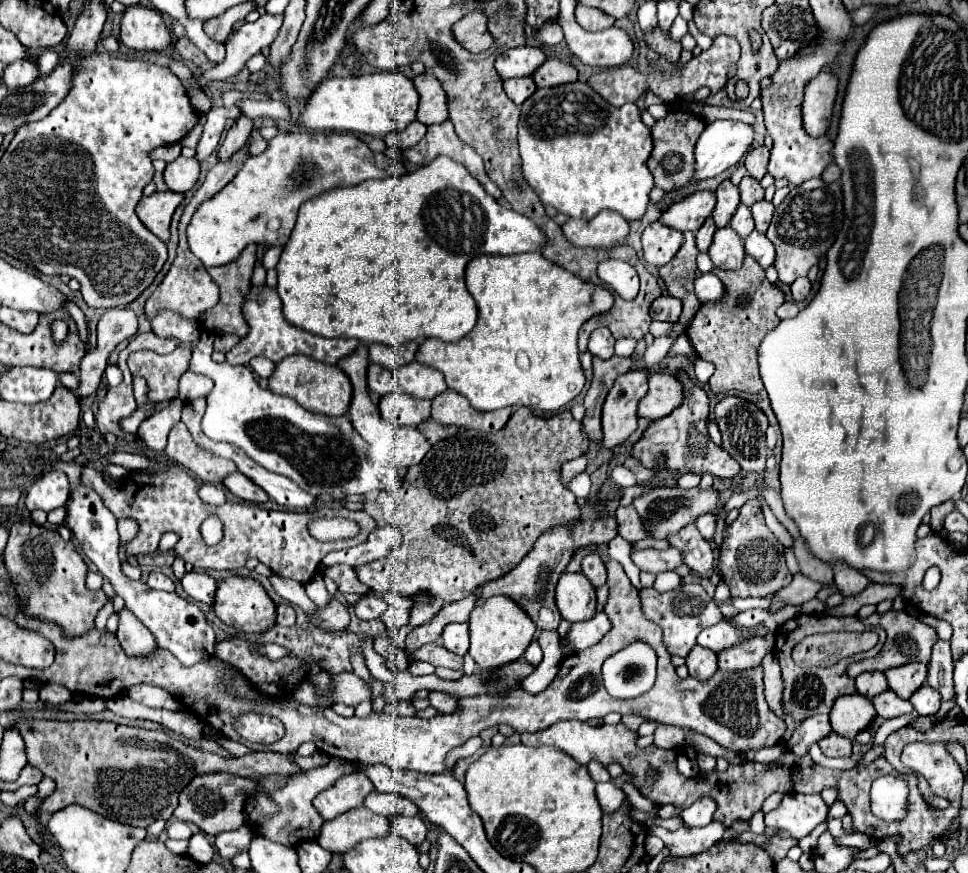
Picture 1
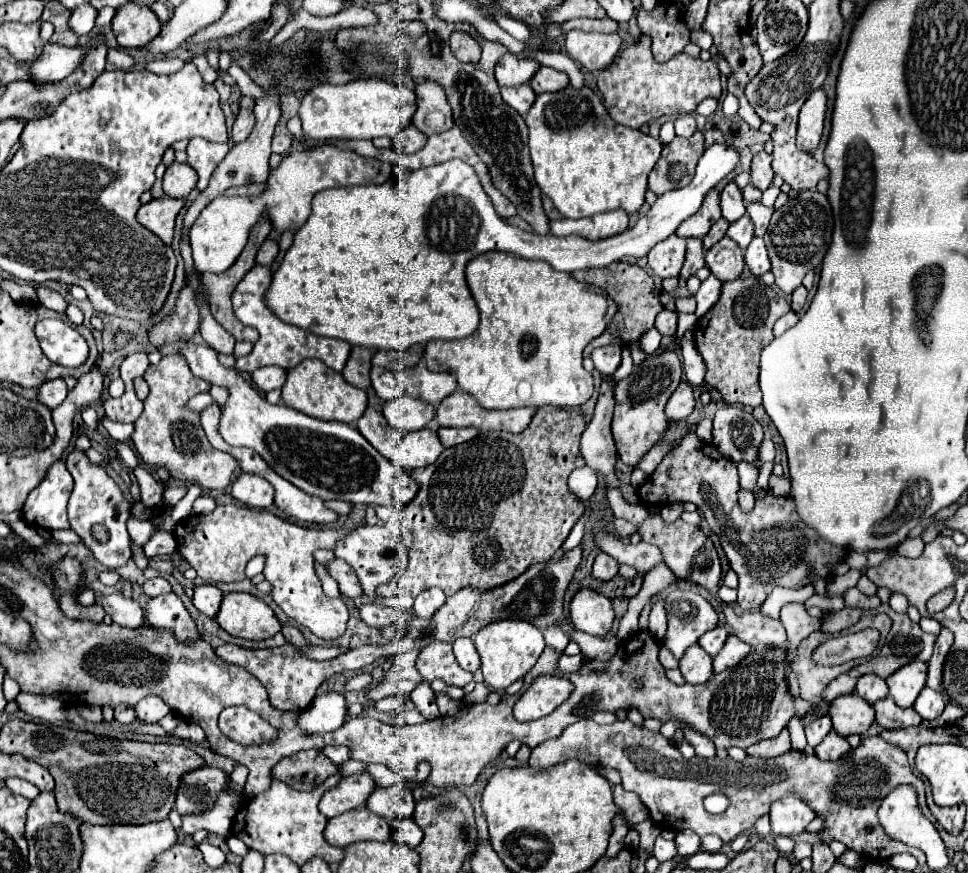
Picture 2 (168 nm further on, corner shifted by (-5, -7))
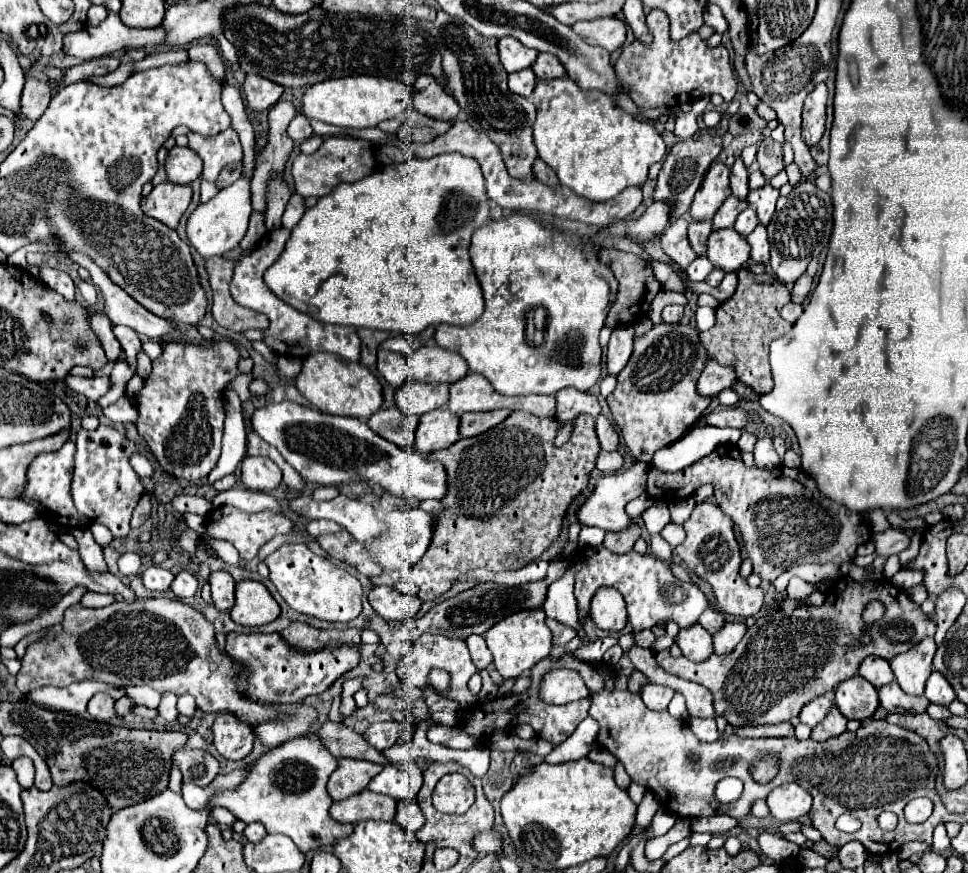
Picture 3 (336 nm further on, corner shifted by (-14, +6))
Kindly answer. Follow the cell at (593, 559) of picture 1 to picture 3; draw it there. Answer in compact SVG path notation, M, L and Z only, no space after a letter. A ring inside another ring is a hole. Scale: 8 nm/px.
M636 521L630 523L628 529L624 531L614 531L614 533L606 533L606 539L604 539L604 547L608 547L610 551L614 553L626 553L634 547L636 539L640 537L640 527Z

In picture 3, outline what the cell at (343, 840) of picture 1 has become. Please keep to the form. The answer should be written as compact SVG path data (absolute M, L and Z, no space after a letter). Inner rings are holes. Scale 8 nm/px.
M364 789L348 799L334 801L330 807L330 815L338 823L352 823L352 825L366 819L392 821L396 815L396 801L388 795Z

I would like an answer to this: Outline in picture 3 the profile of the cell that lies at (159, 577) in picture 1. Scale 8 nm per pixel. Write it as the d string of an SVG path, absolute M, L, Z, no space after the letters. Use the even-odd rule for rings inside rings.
M152 565L152 567L148 567L148 569L142 573L142 585L144 585L148 591L158 591L158 593L162 593L162 591L170 589L170 583L172 583L172 581L174 581L174 575L172 575L168 569L160 567L160 565Z

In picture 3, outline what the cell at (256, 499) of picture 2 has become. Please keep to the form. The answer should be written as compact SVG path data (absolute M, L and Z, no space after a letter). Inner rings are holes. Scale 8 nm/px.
M244 457L240 469L242 483L252 491L272 491L282 481L278 465L268 457Z

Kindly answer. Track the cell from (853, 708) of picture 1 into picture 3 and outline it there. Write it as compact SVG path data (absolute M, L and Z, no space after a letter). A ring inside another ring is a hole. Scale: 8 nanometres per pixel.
M850 677L836 687L836 707L846 719L870 719L878 709L878 693L862 677Z

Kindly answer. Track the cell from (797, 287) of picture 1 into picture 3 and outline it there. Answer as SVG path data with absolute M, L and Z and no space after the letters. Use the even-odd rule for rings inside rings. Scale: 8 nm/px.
M804 273L796 283L794 283L794 287L792 287L792 303L804 303L804 299L806 299L806 295L810 293L810 289L812 289L812 277L808 275L808 273Z

